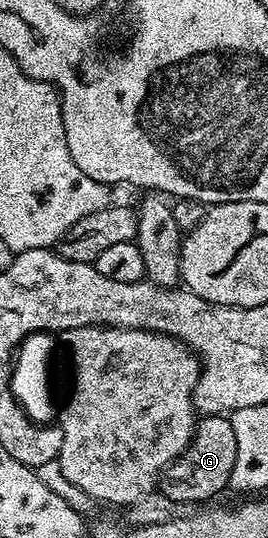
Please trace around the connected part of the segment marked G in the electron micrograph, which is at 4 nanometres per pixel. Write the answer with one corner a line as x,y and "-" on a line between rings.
202,415
195,422
194,435
182,456
176,461
172,461
169,467
163,471
160,490
164,493
164,497
172,497
172,501
197,505
197,503
204,502
205,499
216,498
222,490
225,492
229,488
232,465
236,465
236,432
232,430
229,418
226,415

